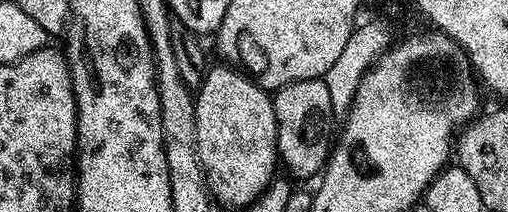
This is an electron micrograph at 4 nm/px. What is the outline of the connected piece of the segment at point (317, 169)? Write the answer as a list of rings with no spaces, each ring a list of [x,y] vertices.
[[[324,77],[308,78],[287,84],[272,95],[273,115],[277,125],[277,157],[297,178],[316,179],[327,161],[327,142],[321,139],[321,114],[331,110],[333,101]]]

